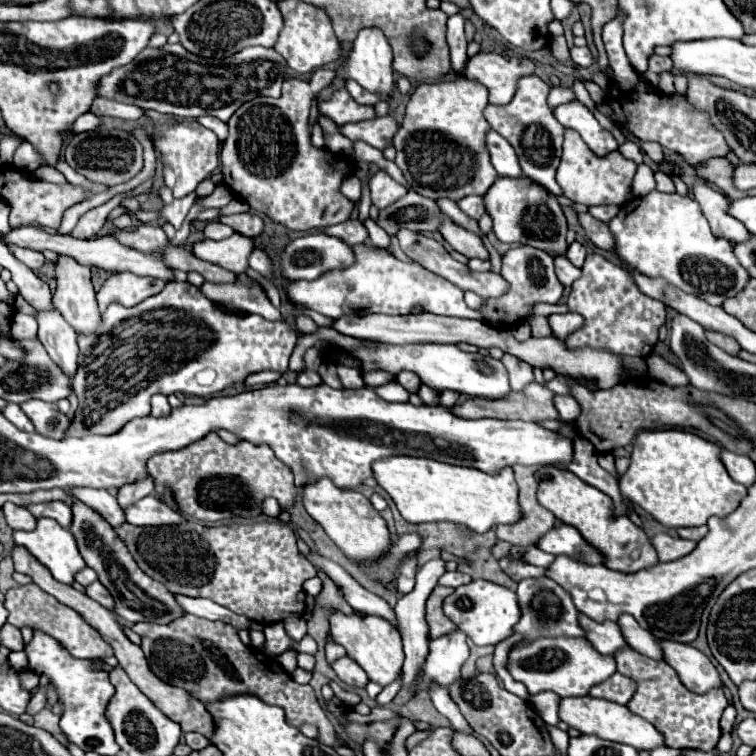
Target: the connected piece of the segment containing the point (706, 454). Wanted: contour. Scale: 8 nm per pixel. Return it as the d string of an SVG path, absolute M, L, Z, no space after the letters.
M642 431L634 441L630 467L620 477L620 491L666 527L698 527L712 515L730 515L746 497L746 487L728 475L720 451L716 443L690 431Z

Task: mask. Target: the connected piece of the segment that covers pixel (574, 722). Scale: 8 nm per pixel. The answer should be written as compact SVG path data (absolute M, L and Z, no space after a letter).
M590 695L578 697L578 699L562 699L560 701L560 719L564 723L568 723L568 727L578 729L580 733L590 733L590 735L602 737L606 741L624 743L638 751L650 753L658 747L666 747L662 733L658 729L654 729L650 723L644 723L644 719L640 719L638 715L632 715L624 705L618 705L618 703L612 703L606 699L594 699Z

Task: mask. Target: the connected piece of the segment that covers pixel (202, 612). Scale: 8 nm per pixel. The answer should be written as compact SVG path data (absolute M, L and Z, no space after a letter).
M174 595L174 597L178 599L178 605L184 609L184 613L192 613L196 617L204 617L204 619L212 619L212 621L224 621L224 623L234 625L236 629L248 629L250 619L236 615L210 599L202 599L202 597L194 599L194 597L186 597L186 595Z

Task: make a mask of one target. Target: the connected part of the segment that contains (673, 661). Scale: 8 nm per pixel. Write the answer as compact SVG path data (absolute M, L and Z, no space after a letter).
M662 641L664 661L676 669L680 681L694 693L706 693L712 689L724 689L724 683L710 663L710 659L692 645L678 641Z

